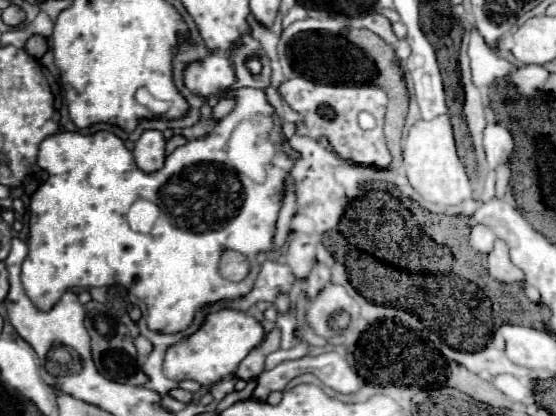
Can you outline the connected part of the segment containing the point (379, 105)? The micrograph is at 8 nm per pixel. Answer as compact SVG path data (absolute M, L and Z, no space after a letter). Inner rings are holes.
M291 78L279 86L279 94L285 102L303 116L303 124L307 126L313 138L327 138L335 152L349 162L363 164L363 166L377 166L387 168L391 162L391 154L385 146L383 138L383 116L387 106L387 96L377 86L329 86L317 84L305 78ZM359 112L369 112L377 120L373 130L363 130L357 122Z

